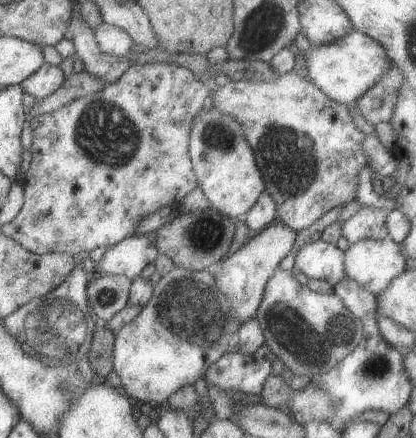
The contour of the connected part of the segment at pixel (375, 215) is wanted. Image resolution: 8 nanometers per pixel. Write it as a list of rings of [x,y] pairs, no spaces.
[[[364,206],[349,220],[345,220],[342,229],[345,239],[350,244],[358,243],[362,239],[387,240],[390,231],[387,225],[388,211]]]

